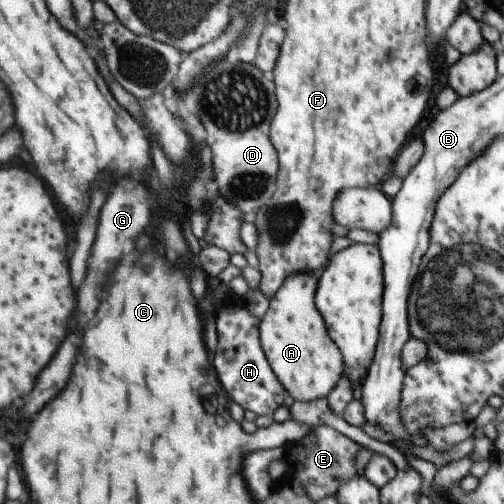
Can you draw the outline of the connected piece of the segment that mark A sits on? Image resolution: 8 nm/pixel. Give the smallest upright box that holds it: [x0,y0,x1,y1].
[260,271,345,400]

